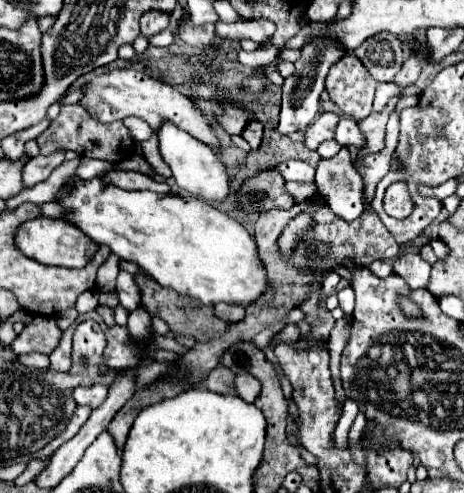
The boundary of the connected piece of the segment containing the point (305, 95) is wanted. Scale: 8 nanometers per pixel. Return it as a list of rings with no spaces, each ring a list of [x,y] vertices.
[[[317,36],[303,46],[301,58],[295,62],[295,72],[289,78],[285,78],[285,82],[283,82],[281,118],[277,124],[279,134],[287,136],[293,132],[303,132],[313,122],[313,118],[319,112],[319,96],[325,90],[325,78],[329,74],[329,68],[333,64],[337,64],[345,54],[347,54],[345,46],[327,36]]]

